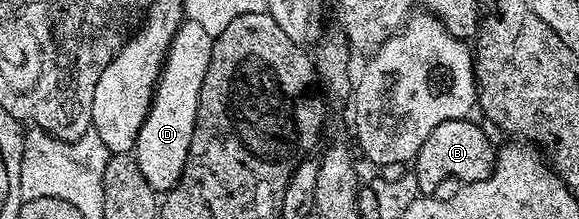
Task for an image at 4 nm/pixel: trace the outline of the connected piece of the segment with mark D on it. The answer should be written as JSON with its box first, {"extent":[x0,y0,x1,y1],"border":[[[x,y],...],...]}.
{"extent":[135,18,214,193],"border":[[[186,18],[165,54],[161,78],[157,81],[155,94],[149,104],[149,116],[139,129],[135,148],[135,158],[143,177],[147,177],[153,190],[158,193],[170,191],[185,168],[199,109],[199,89],[203,89],[207,65],[211,65],[214,38],[210,31],[199,25],[199,21]]]}

